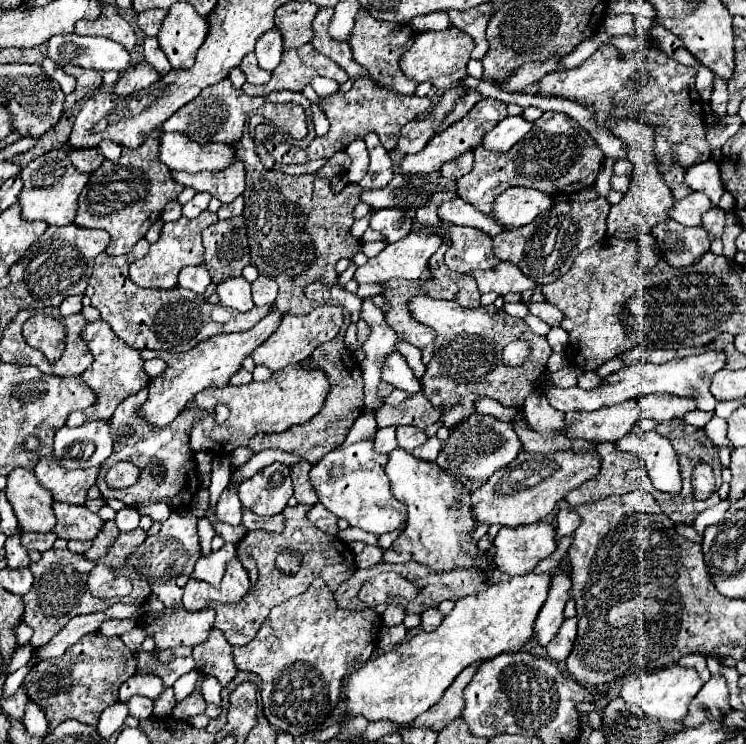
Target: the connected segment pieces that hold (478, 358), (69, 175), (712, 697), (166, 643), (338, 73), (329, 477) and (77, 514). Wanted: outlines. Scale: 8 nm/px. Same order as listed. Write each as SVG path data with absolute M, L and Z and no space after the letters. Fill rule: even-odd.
M415 296L413 300L409 300L409 312L415 320L431 326L437 332L435 356L427 364L427 372L423 376L423 392L431 400L431 404L435 404L437 408L445 408L441 422L447 428L467 420L475 412L475 400L481 396L493 398L507 408L523 408L525 398L541 390L547 374L547 360L551 356L551 348L547 344L547 338L537 336L523 320L513 318L503 310L497 310L493 304L469 310L459 304L427 296ZM513 340L527 340L531 344L533 362L507 370L501 362L501 352Z
M51 150L31 160L21 170L21 178L25 186L19 202L23 208L25 220L45 220L47 224L57 224L57 226L67 226L73 222L77 214L77 198L85 188L89 174L75 170L69 156L65 156L65 150Z
M721 672L713 674L709 682L701 688L701 692L693 698L689 706L689 714L681 720L685 726L697 726L705 720L717 720L729 710L729 688L727 680Z
M179 608L177 612L165 610L165 616L141 620L139 626L145 628L147 636L151 636L159 650L163 648L175 648L175 646L197 646L207 642L209 632L213 630L215 622L215 610L203 608L199 612L187 612L185 608Z
M305 44L283 52L279 66L273 70L273 78L267 84L263 86L245 84L243 90L251 96L267 96L277 90L303 92L303 88L315 76L325 76L339 84L349 80L349 76L333 60L319 54L311 44Z
M373 438L355 442L343 450L331 450L309 472L311 484L319 496L319 502L337 518L345 518L349 526L357 526L371 534L385 534L393 530L405 530L407 506L391 494L391 484L385 474L389 454L373 450Z
M53 502L53 510L57 516L57 526L53 532L65 540L93 540L105 524L87 506Z

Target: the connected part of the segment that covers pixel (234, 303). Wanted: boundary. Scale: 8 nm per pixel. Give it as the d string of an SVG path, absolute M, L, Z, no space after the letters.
M229 278L217 286L217 294L221 298L221 306L239 310L239 312L249 312L253 308L253 298L251 298L251 284L245 278Z

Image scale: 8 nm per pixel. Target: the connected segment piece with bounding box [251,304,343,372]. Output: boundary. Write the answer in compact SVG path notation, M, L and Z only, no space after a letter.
M321 304L317 308L313 308L309 314L303 316L293 316L293 314L285 314L281 326L277 328L277 332L265 340L253 354L251 358L255 360L255 364L267 366L269 370L283 370L287 364L297 364L305 358L311 356L311 352L323 344L329 342L337 336L339 328L343 324L343 308L337 304Z

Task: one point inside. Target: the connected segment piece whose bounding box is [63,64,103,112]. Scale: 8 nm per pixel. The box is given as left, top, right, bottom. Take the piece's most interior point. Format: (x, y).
(88, 81)

